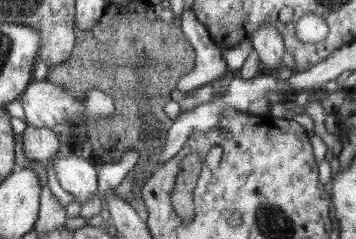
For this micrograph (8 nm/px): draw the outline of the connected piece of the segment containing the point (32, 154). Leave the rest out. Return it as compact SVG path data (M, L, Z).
M27 127L27 131L21 135L23 139L23 157L29 161L33 159L49 159L59 153L59 139L49 129L33 129Z

